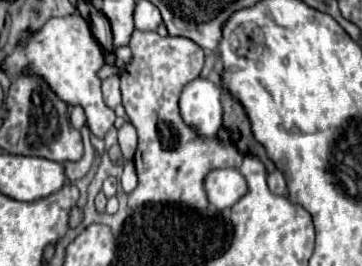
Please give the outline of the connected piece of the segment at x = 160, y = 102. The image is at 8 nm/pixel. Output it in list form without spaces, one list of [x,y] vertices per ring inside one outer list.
[[[132,33],[132,61],[120,71],[122,105],[130,123],[138,131],[138,151],[134,165],[138,171],[138,187],[128,195],[130,209],[146,203],[176,203],[192,211],[206,211],[208,197],[202,199],[198,181],[214,169],[240,167],[244,153],[234,145],[224,145],[216,137],[200,137],[188,127],[178,111],[178,99],[186,83],[196,79],[204,67],[204,51],[186,37],[160,37],[158,33]]]

